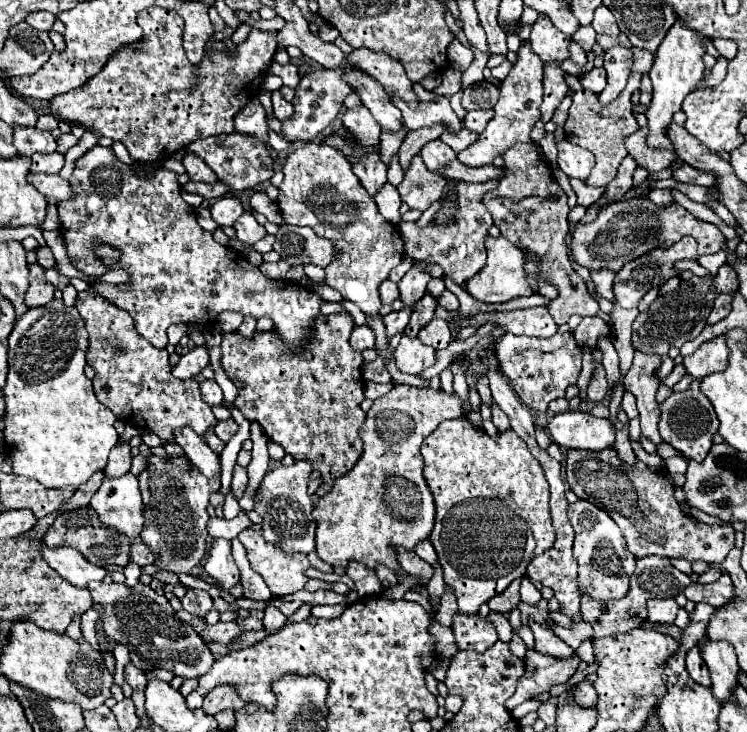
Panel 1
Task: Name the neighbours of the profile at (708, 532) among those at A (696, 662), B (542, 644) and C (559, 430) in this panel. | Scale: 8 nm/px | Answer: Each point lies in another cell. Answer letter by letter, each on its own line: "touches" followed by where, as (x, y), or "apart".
A: apart
B: apart
C: touches (589, 448)

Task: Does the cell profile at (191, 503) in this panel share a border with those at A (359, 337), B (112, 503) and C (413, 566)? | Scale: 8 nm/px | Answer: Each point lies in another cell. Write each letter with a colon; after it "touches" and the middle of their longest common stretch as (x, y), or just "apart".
A: apart
B: touches (143, 540)
C: apart

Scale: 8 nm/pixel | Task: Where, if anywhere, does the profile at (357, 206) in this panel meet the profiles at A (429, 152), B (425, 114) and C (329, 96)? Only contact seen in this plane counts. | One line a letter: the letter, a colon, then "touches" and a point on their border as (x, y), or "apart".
A: apart
B: apart
C: touches (303, 142)

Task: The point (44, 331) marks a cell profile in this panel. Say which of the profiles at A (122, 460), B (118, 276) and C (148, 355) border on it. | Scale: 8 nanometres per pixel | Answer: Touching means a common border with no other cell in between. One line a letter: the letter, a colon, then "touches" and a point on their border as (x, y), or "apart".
A: touches (109, 454)
B: apart
C: touches (86, 330)

